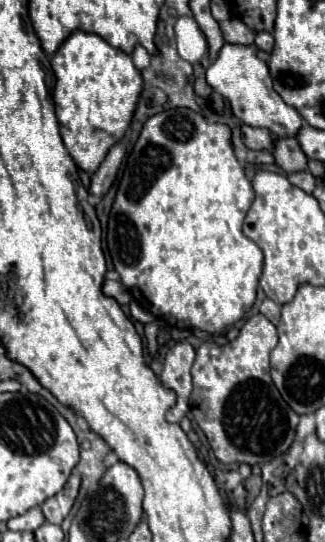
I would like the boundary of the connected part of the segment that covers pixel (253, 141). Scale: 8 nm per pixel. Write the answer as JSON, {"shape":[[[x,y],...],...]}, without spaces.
{"shape":[[[243,124],[241,132],[243,132],[243,142],[247,148],[251,148],[251,150],[273,148],[273,136],[267,128],[253,128],[253,126]]]}

